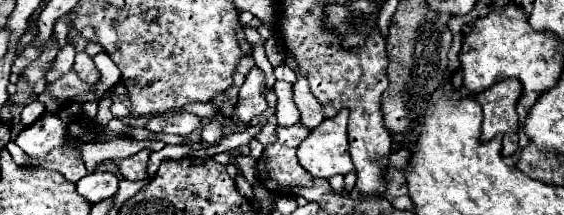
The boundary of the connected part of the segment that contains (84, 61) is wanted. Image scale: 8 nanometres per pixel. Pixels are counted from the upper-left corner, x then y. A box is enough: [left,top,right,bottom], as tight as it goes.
[74,52,100,84]

